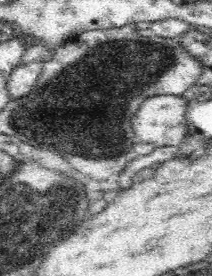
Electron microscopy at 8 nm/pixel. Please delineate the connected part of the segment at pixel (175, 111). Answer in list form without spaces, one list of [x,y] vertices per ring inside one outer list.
[[[158,95],[146,98],[131,117],[131,126],[138,142],[152,143],[154,147],[179,147],[189,133],[184,96]]]

